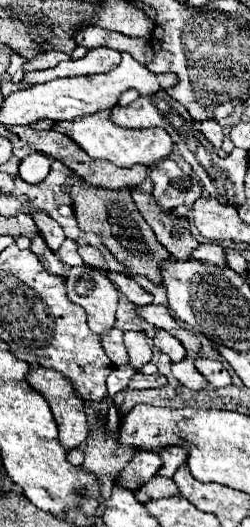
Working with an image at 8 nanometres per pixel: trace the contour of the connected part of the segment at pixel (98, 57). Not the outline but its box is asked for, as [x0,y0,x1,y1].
[22,47,122,87]

